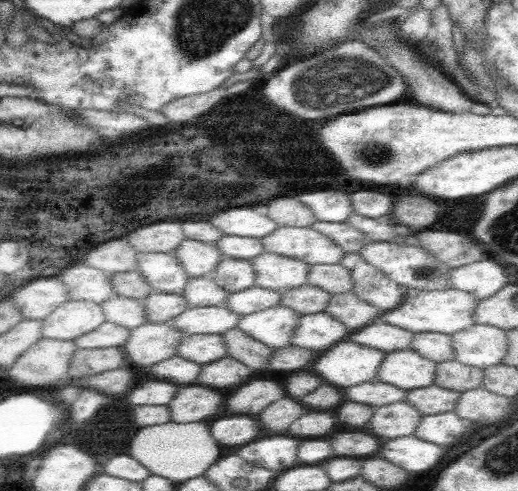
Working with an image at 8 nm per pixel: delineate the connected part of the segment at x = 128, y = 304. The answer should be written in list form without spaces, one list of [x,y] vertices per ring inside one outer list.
[[[112,295],[102,304],[104,321],[126,329],[147,323],[141,300]]]

